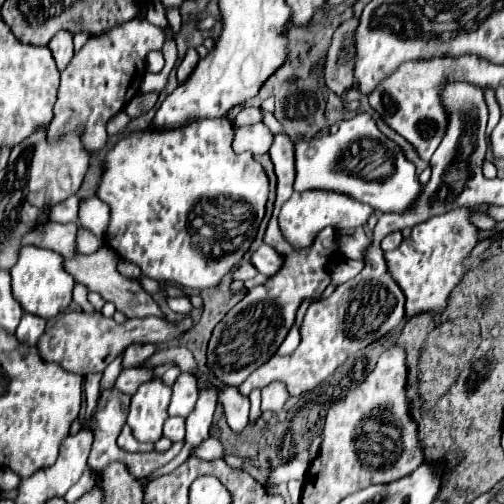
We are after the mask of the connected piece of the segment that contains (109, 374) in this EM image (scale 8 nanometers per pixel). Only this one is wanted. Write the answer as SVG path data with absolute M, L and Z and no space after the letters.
M119 354L119 356L105 368L103 378L101 378L101 390L105 390L105 388L113 388L115 380L117 380L121 368L123 368L123 366L121 366L121 360L123 360L123 354Z

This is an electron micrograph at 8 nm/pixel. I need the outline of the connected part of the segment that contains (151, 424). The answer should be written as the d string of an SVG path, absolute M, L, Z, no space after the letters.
M159 376L139 386L131 398L127 424L139 442L157 442L161 438L163 422L167 420L167 406L171 400L171 386Z

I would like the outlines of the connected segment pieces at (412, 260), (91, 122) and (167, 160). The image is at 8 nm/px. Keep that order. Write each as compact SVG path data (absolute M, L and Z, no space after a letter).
M489 204L461 206L443 216L433 216L413 228L411 236L393 252L385 254L387 270L405 294L405 322L417 314L441 314L447 308L451 290L467 274L465 260L479 244L481 230L471 222L473 214L487 214Z
M141 18L127 20L103 34L89 36L85 46L75 52L67 68L61 72L61 86L53 108L53 120L47 126L47 140L55 142L71 128L79 132L89 156L99 154L109 136L107 122L139 92L147 72L147 54L161 50L163 42L163 30Z
M199 120L177 130L131 134L107 154L103 180L97 188L97 196L111 208L105 240L121 258L141 266L145 276L187 288L211 288L231 272L253 244L265 216L269 176L251 152L233 150L231 132L229 120Z

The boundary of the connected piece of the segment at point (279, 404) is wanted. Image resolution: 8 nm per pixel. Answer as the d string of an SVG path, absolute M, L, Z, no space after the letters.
M271 382L269 386L263 388L263 400L261 400L261 410L271 410L277 412L285 406L285 402L289 400L287 394L287 386L283 386L283 382Z

